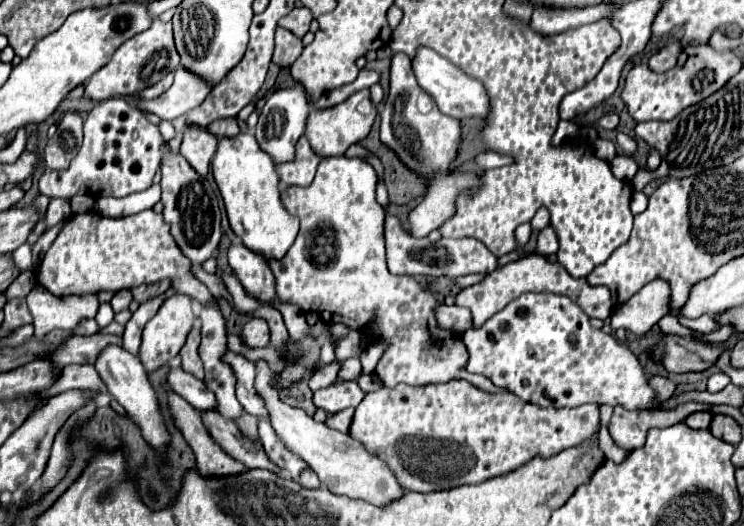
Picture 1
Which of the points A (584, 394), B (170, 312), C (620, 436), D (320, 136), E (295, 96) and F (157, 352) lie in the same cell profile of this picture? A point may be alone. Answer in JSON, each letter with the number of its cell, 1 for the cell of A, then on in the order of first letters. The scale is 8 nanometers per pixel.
{"A":1,"B":2,"C":3,"D":4,"E":5,"F":2}

